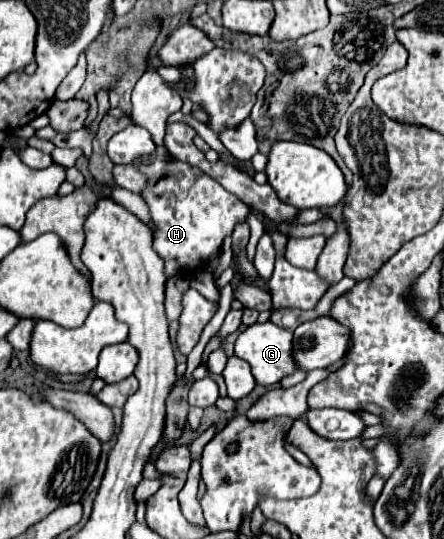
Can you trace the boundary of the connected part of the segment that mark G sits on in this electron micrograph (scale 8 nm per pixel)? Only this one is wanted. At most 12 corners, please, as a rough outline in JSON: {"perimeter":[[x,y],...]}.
{"perimeter":[[271,321],[249,325],[235,355],[259,385],[297,371],[293,333]]}

